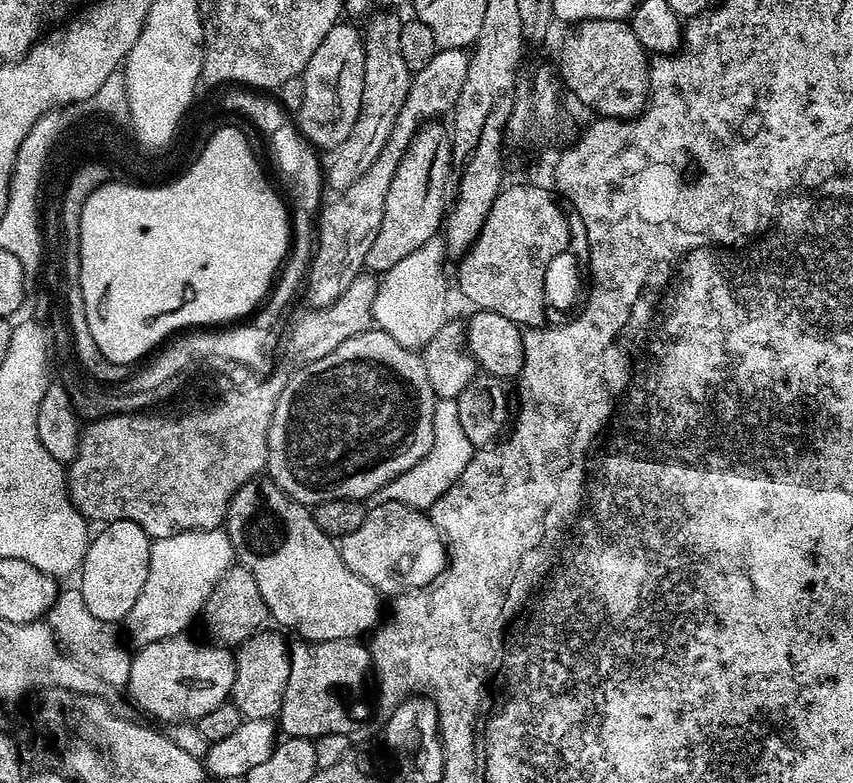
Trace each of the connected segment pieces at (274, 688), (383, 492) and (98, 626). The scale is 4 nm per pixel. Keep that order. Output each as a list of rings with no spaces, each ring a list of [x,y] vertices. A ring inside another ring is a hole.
[[[259,629],[245,641],[243,652],[236,660],[234,672],[236,681],[230,684],[230,700],[235,704],[241,717],[249,720],[267,720],[275,717],[277,705],[284,698],[284,687],[290,674],[291,655],[288,642],[277,629]]]
[[[437,399],[432,410],[434,438],[430,450],[410,470],[396,476],[385,488],[380,489],[381,501],[389,504],[405,504],[421,510],[431,509],[432,503],[454,486],[456,479],[466,470],[474,455],[470,438],[462,431],[462,422],[458,422],[458,406],[455,399]]]
[[[72,586],[59,593],[52,607],[46,613],[46,624],[51,629],[60,648],[72,657],[77,664],[88,668],[101,682],[109,686],[127,681],[128,671],[132,665],[129,653],[120,649],[120,636],[113,625],[105,620],[94,618],[90,610],[86,610],[86,602],[82,602],[82,594],[79,587]]]

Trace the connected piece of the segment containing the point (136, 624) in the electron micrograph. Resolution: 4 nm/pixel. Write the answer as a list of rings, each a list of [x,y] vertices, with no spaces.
[[[220,528],[177,532],[153,539],[142,594],[138,594],[138,602],[134,602],[126,618],[126,625],[136,635],[137,645],[187,633],[192,619],[203,613],[204,604],[212,593],[212,585],[223,578],[233,564],[232,539],[227,531]]]

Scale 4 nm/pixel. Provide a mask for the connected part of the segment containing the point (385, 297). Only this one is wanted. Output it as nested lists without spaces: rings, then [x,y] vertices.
[[[439,235],[430,238],[426,246],[406,254],[379,281],[372,319],[375,327],[385,332],[404,348],[423,350],[446,321],[444,314],[444,256],[446,245]]]

